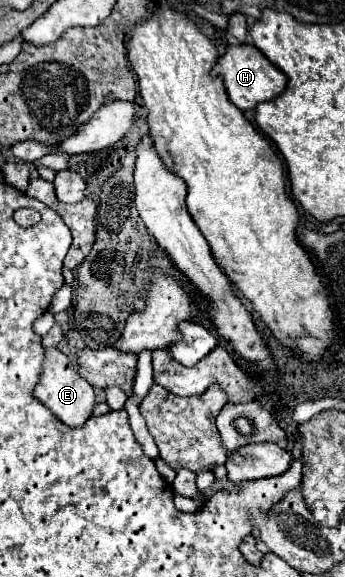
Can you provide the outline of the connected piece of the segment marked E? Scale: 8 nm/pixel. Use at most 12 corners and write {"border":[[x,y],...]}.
{"border":[[57,348],[45,352],[33,396],[77,428],[95,392]]}

